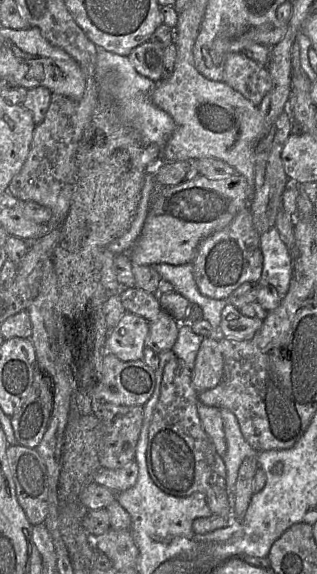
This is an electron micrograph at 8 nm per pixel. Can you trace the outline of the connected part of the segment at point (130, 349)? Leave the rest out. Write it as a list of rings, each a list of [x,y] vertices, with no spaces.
[[[126,311],[110,330],[105,351],[109,351],[122,361],[142,359],[148,332],[149,323],[145,318]]]

